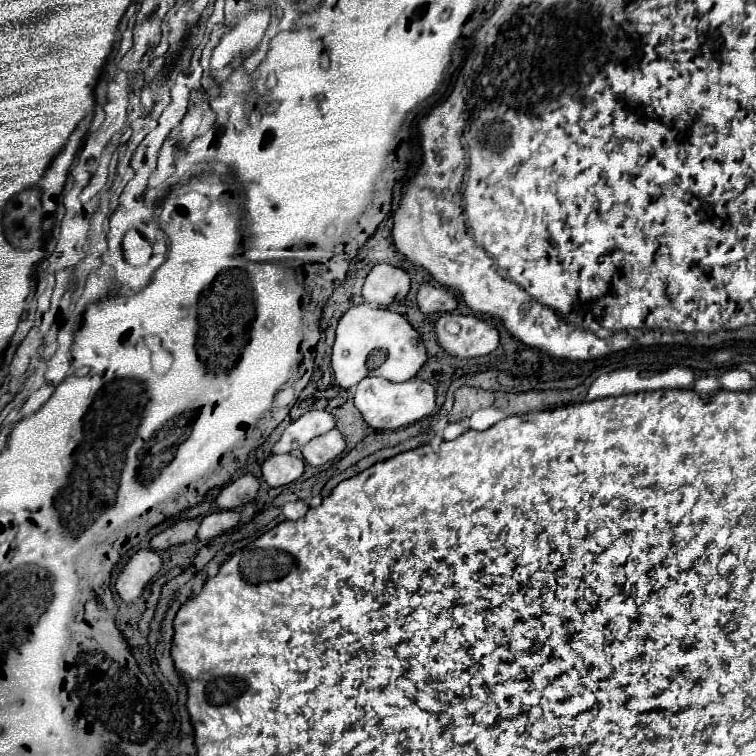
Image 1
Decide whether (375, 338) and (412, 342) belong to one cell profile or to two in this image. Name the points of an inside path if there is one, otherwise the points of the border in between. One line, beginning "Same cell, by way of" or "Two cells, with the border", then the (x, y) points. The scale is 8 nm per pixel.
Same cell, by way of (392, 335)

